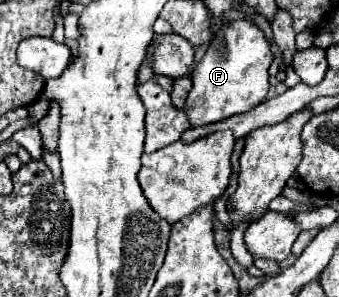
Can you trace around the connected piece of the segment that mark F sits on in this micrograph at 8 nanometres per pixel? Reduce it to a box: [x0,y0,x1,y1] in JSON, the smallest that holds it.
[185,19,273,127]

